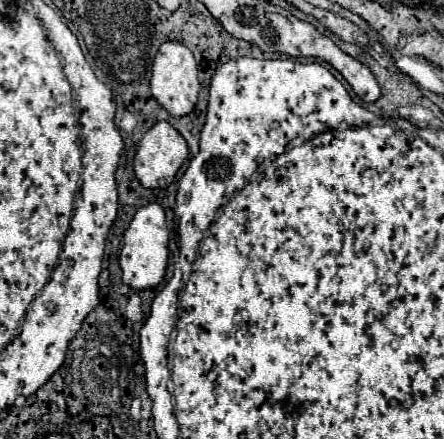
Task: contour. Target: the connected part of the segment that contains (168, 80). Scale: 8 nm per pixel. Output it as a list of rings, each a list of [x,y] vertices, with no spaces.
[[[164,42],[154,58],[152,78],[150,78],[152,96],[172,114],[172,116],[186,116],[194,110],[200,82],[198,82],[198,62],[194,54],[180,42]]]

